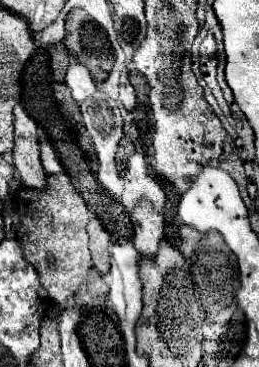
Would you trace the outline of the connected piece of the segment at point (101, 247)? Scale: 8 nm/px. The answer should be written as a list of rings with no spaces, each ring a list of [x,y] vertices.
[[[89,223],[89,249],[93,255],[95,269],[105,275],[109,271],[109,243],[107,243],[107,231],[101,231],[99,223]]]

